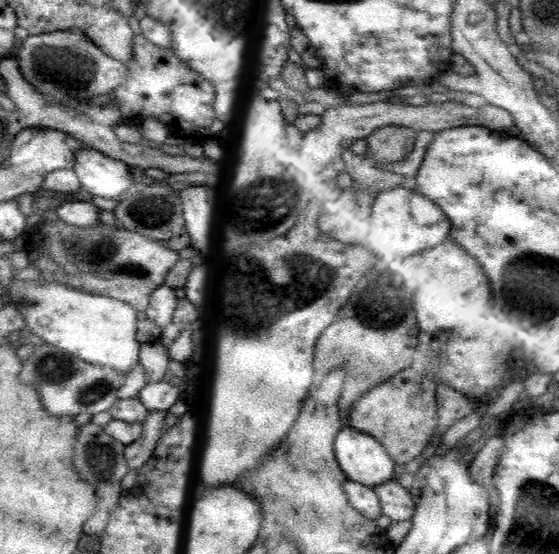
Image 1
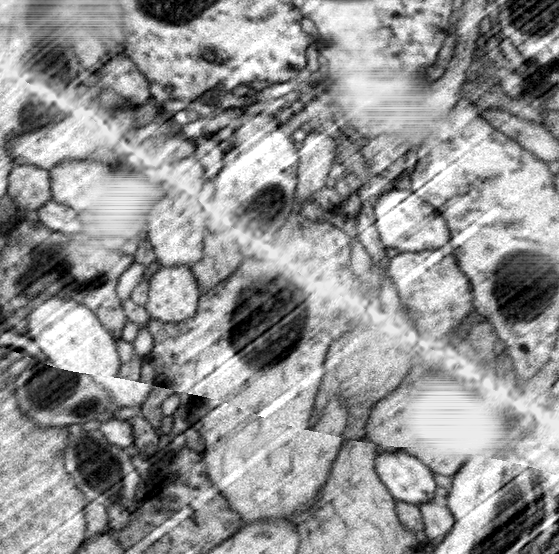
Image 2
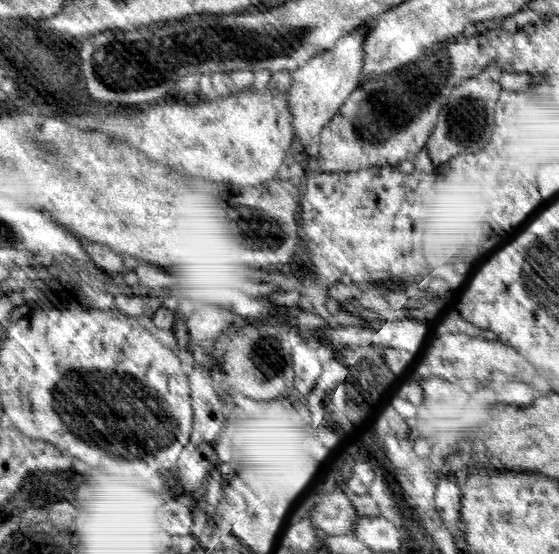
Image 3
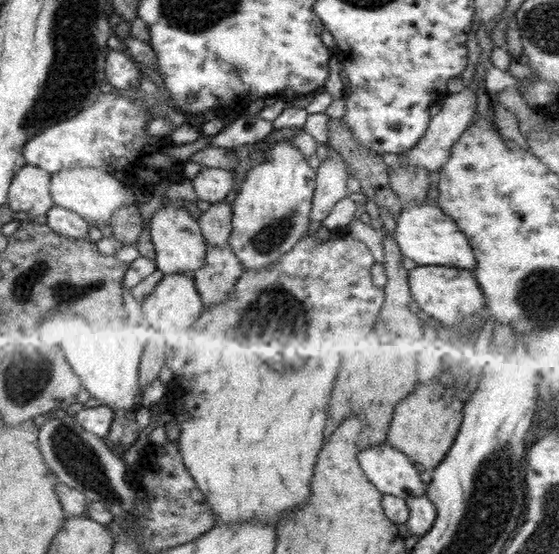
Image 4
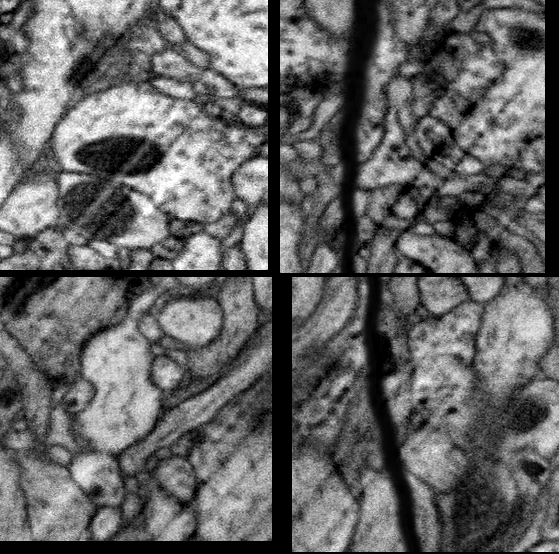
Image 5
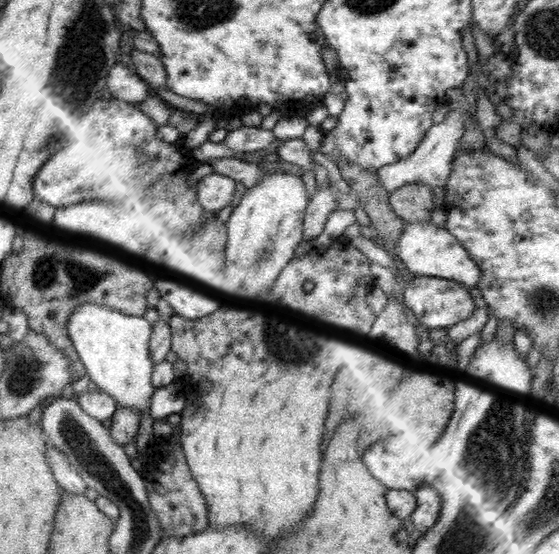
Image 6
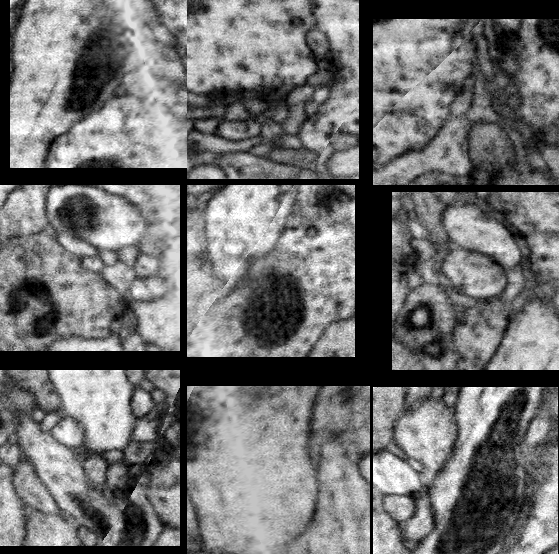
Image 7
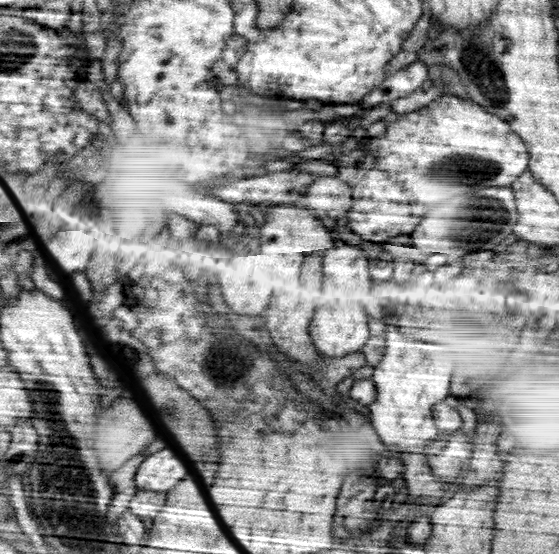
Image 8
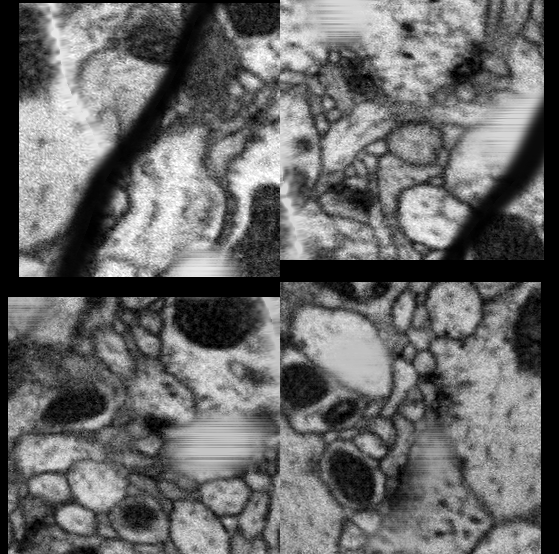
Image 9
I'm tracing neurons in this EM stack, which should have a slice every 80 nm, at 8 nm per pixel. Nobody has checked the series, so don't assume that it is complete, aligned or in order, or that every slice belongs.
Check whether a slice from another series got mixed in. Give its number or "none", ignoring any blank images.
3

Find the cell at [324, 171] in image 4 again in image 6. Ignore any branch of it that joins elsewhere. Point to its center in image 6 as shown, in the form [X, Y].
[322, 203]

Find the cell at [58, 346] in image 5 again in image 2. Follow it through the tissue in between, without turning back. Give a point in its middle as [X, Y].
[35, 261]

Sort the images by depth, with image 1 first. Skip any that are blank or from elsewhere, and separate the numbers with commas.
1, 9, 2, 4, 6, 7, 8, 5

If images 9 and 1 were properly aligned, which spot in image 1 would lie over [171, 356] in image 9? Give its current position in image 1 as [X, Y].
[187, 53]

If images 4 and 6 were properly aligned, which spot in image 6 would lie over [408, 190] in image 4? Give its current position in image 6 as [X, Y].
[405, 200]

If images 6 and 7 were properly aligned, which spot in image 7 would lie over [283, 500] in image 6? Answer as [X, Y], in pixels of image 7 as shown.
[273, 498]

